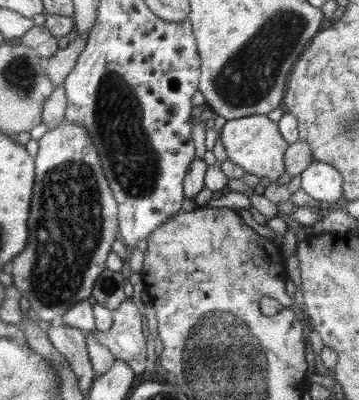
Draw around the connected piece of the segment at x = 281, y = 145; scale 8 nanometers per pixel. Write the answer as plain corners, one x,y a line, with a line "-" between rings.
255,114
227,119
222,126
220,137
228,159
241,166
246,173
260,178
266,176
271,182
277,182
277,178
284,173
284,154
289,144
279,132
278,124
271,121
267,115

